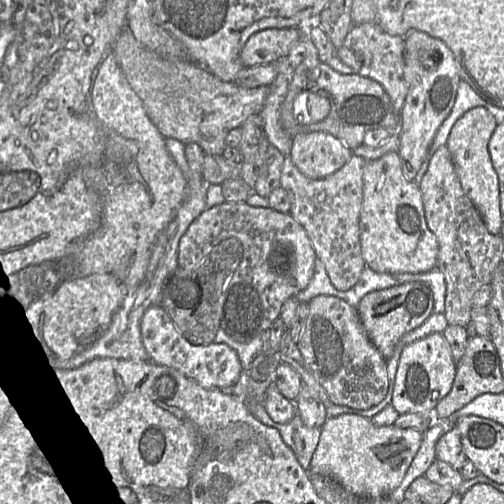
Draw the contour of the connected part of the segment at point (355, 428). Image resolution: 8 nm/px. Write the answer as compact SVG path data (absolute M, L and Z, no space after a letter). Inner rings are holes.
M356 414L328 418L312 456L310 472L334 479L350 493L368 498L389 496L401 483L422 441L423 432L398 428L394 424L377 426Z

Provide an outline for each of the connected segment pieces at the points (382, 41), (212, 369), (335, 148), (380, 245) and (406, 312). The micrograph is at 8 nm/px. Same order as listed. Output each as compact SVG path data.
M376 22L353 24L343 44L336 49L340 60L352 68L355 74L371 78L382 85L388 94L393 108L400 114L408 92L404 80L404 49L403 36L390 35Z
M153 305L147 308L141 319L140 329L149 361L171 367L207 389L231 389L238 382L243 368L237 353L231 347L222 343L191 344L178 331L161 305Z
M317 131L293 136L289 156L303 175L311 179L321 179L339 170L351 158L352 150L333 135Z
M398 152L365 163L359 232L362 257L375 272L417 274L437 268L438 241L427 225L420 188L404 176Z
M419 281L407 282L366 294L356 311L362 326L385 360L392 357L400 338L421 326L433 313L433 293L430 287Z

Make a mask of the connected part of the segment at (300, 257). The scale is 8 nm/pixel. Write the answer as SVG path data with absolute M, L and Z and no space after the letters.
M226 202L206 208L189 225L178 246L178 268L194 270L220 291L219 327L238 342L247 342L270 328L283 303L309 284L317 256L306 231L290 213L270 207L253 207L245 202Z

